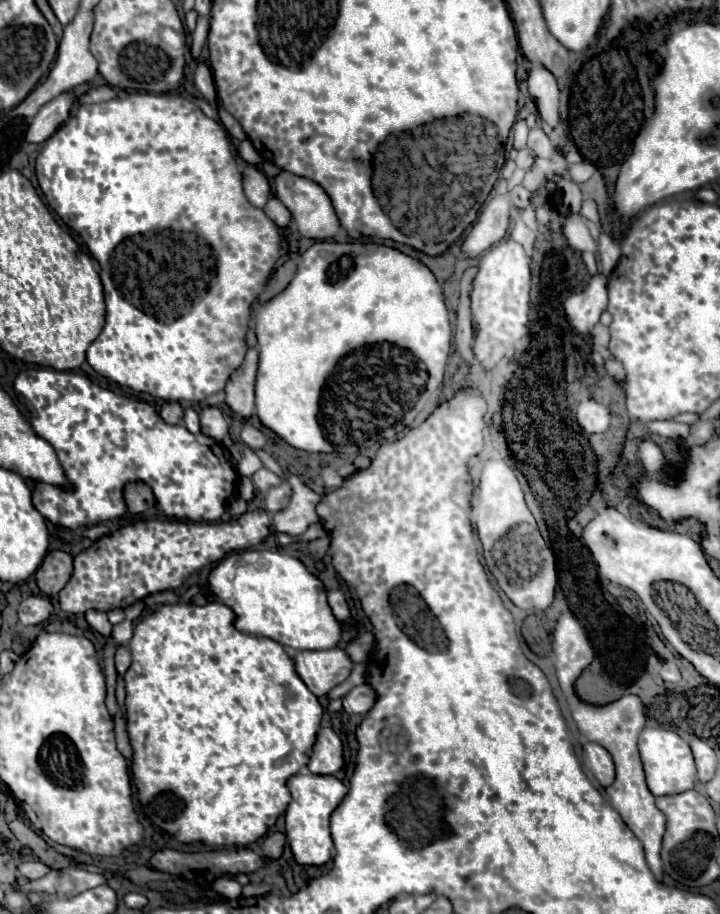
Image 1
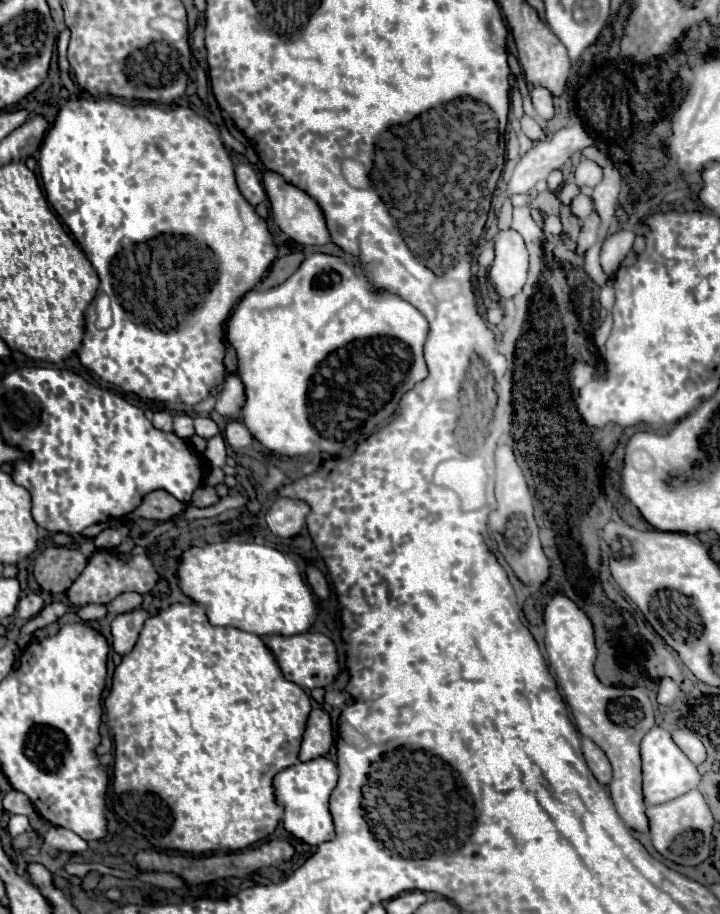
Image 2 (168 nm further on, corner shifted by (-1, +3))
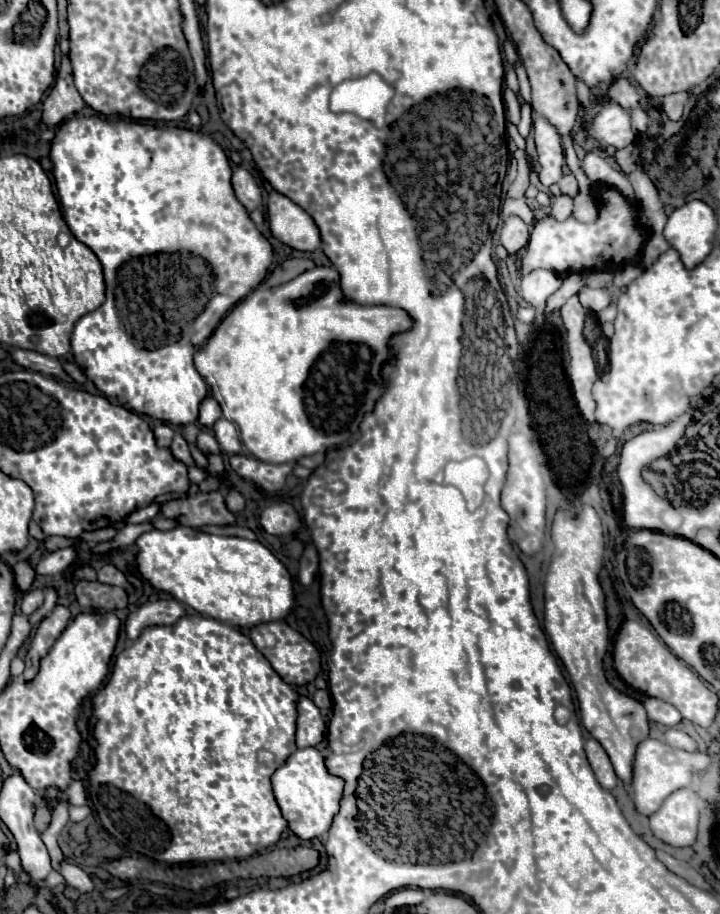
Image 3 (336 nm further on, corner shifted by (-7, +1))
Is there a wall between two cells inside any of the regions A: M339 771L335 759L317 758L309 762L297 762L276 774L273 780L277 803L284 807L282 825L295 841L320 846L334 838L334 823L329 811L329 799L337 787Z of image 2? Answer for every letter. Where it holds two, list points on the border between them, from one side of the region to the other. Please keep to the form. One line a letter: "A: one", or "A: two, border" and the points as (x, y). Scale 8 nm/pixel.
A: one

